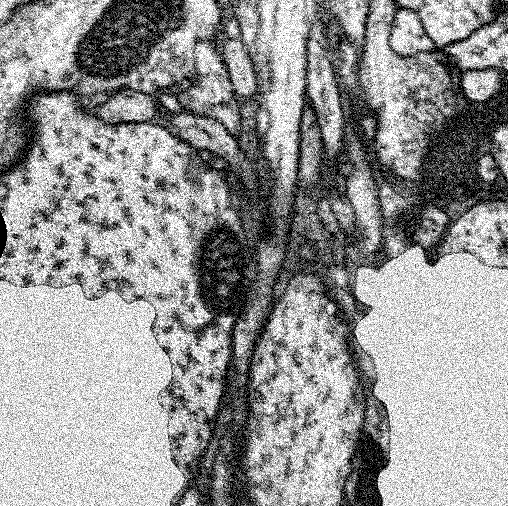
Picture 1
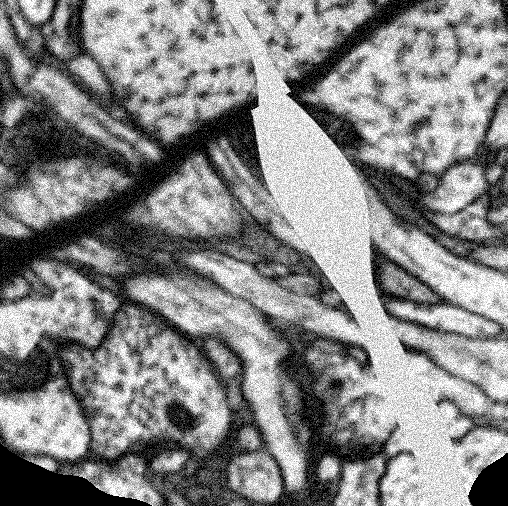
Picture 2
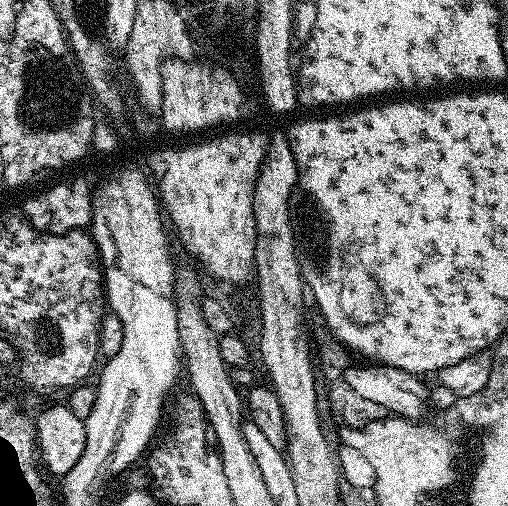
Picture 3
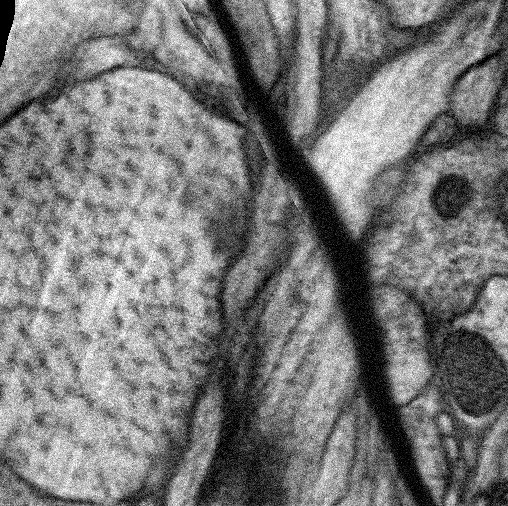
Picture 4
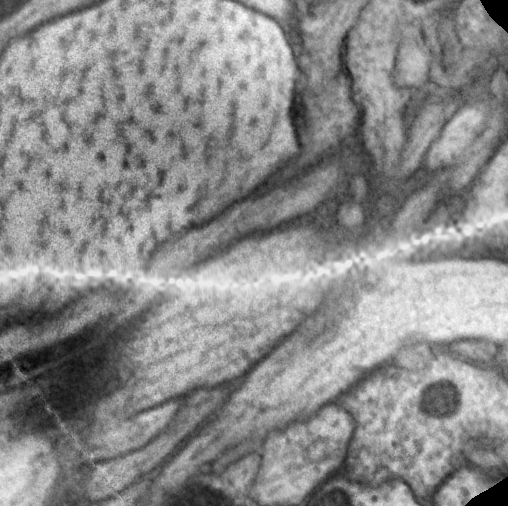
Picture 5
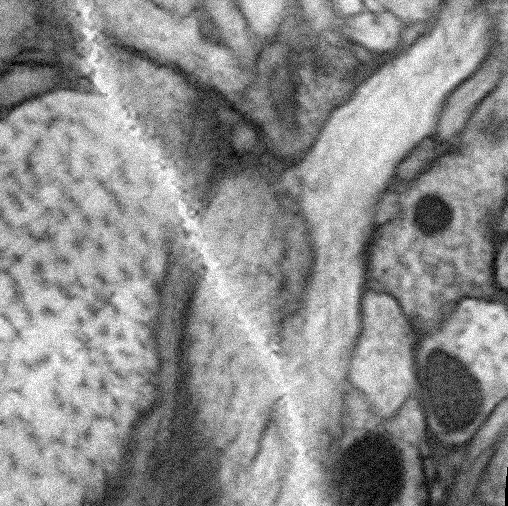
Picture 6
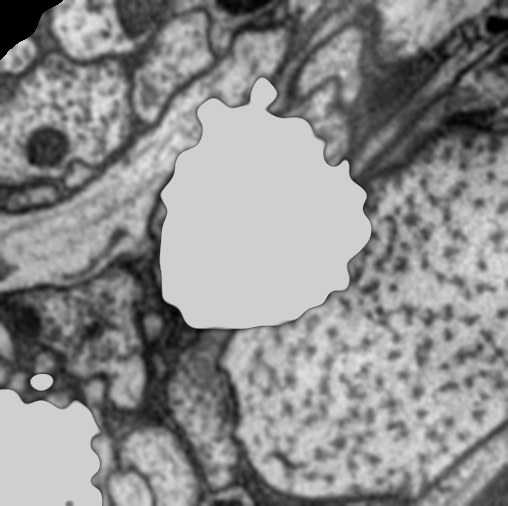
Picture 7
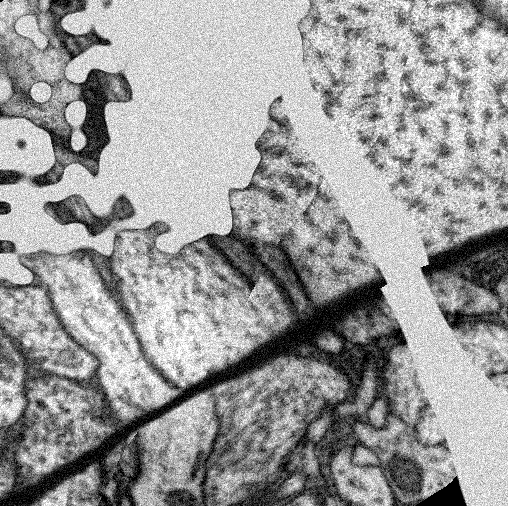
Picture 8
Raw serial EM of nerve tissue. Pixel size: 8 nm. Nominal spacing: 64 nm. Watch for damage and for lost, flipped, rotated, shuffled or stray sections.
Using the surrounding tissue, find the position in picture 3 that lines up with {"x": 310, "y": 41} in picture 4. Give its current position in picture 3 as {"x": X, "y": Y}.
{"x": 233, "y": 447}

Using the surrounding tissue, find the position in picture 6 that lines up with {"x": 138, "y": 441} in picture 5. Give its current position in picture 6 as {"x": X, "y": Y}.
{"x": 272, "y": 488}

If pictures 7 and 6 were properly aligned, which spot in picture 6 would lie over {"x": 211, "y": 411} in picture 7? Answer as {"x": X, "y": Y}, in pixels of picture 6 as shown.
{"x": 142, "y": 99}

